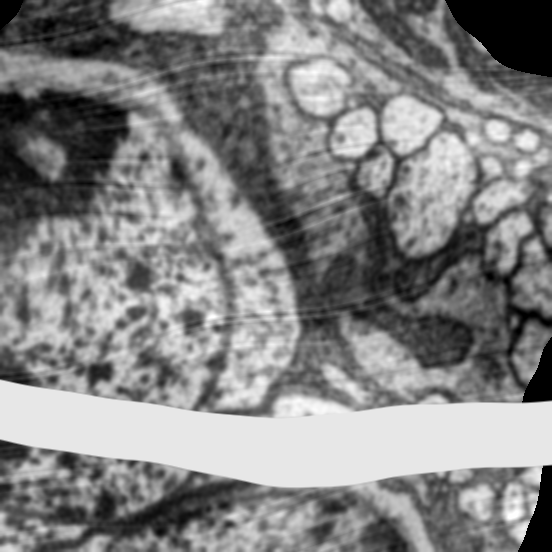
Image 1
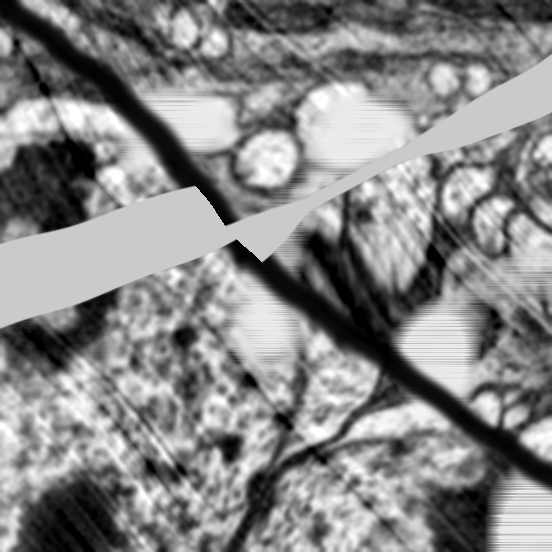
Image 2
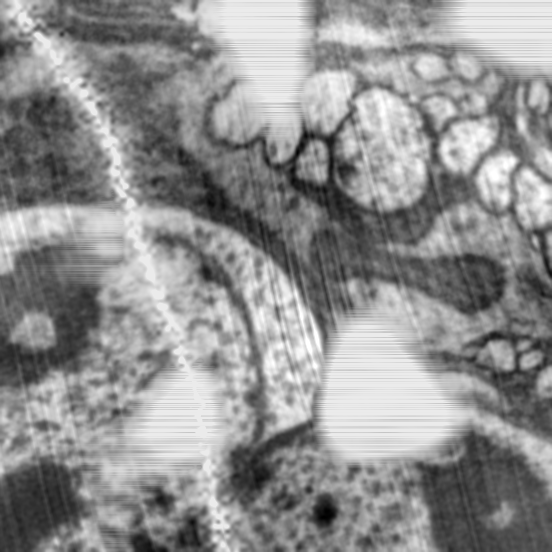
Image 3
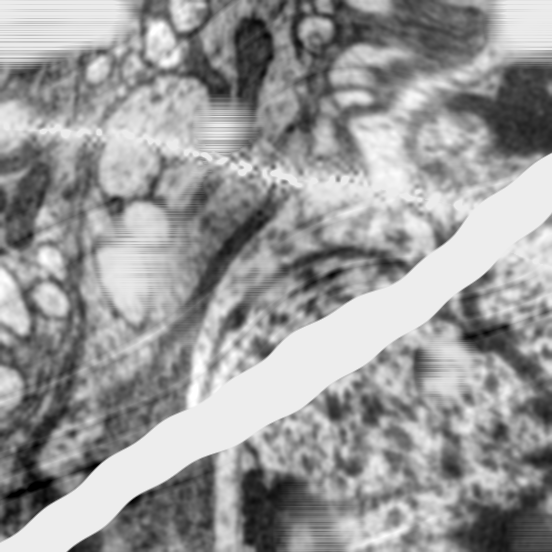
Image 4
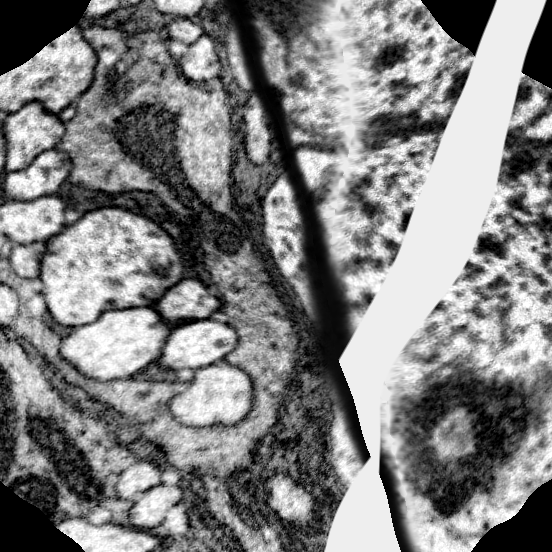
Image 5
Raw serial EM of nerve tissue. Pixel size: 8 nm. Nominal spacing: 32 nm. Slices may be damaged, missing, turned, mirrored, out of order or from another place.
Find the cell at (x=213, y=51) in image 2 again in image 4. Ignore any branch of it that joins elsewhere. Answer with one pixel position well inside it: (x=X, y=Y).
(x=54, y=259)

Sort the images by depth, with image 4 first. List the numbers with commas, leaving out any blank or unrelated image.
4, 2, 3, 5, 1

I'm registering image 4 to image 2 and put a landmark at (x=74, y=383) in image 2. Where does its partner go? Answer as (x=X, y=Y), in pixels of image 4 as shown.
(x=360, y=538)

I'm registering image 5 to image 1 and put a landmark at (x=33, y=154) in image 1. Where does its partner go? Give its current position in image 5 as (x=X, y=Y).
(x=459, y=444)

